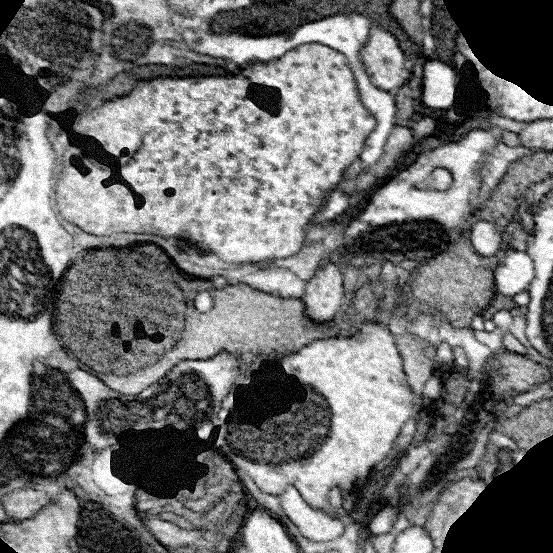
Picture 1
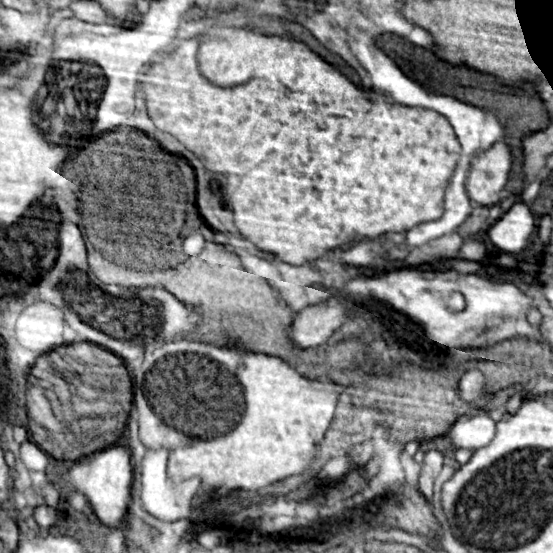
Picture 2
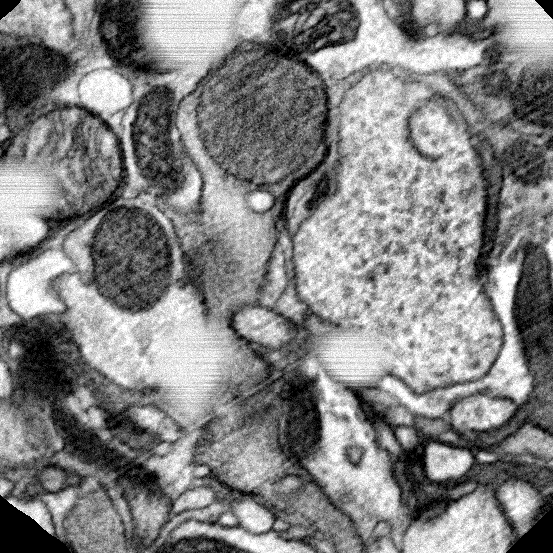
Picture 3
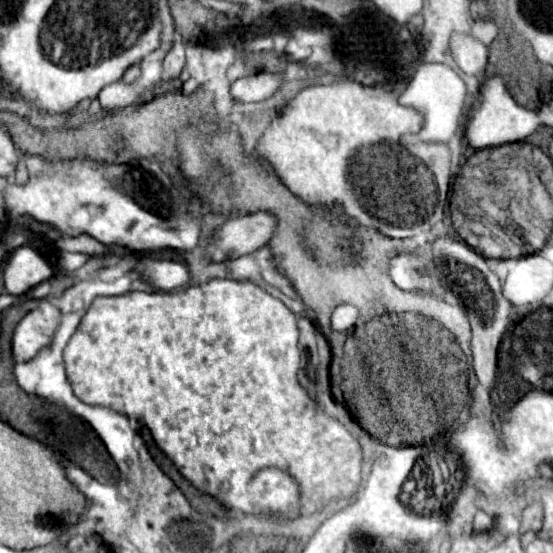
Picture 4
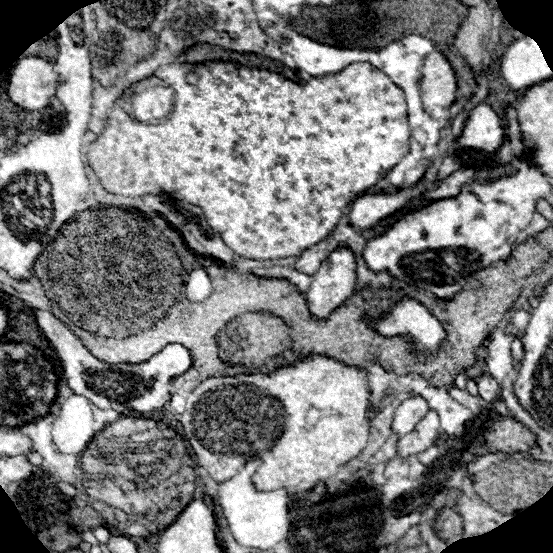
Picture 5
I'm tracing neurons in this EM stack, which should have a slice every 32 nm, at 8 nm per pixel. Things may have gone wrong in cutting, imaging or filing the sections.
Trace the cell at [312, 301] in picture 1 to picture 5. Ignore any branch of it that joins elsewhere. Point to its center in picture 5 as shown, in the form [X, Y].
[330, 285]

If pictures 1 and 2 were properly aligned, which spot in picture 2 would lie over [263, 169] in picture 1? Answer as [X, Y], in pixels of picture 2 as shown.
[324, 180]

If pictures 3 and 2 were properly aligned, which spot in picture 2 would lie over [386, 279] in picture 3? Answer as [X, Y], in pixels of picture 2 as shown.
[327, 181]

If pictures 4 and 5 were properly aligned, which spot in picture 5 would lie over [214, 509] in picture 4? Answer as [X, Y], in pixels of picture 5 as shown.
[187, 53]

